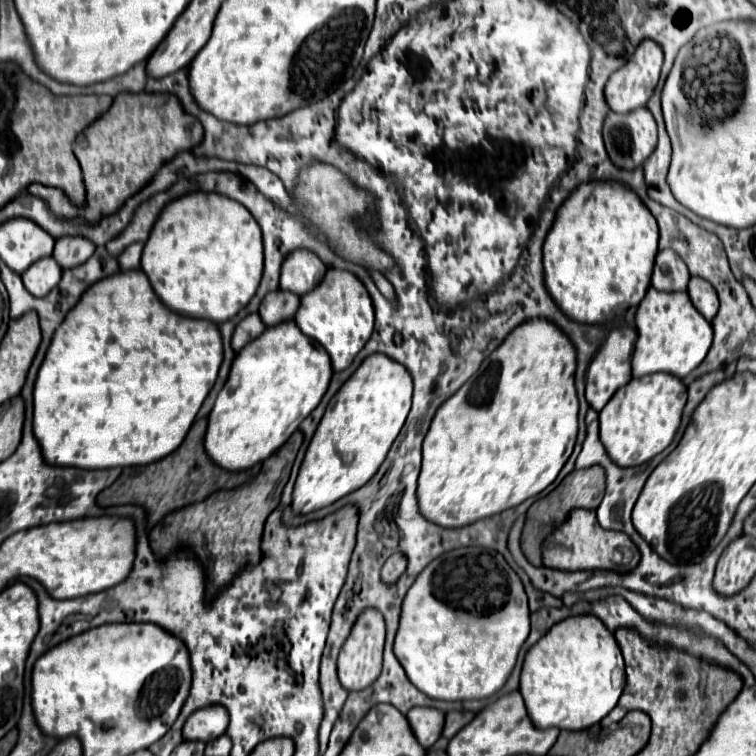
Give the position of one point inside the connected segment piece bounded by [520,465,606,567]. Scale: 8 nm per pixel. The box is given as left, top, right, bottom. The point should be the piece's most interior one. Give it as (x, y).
(584, 488)

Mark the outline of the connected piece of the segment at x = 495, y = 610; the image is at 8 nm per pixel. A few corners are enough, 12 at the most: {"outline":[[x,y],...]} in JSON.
{"outline":[[498,551],[436,557],[394,655],[432,699],[486,699],[528,633]]}

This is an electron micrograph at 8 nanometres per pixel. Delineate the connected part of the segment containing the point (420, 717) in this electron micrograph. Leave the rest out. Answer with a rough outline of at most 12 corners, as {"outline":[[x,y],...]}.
{"outline":[[432,707],[406,713],[424,749],[430,749],[444,727],[444,713]]}

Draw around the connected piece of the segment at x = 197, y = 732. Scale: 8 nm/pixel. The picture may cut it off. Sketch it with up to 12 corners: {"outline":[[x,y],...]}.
{"outline":[[208,705],[184,723],[184,739],[214,741],[228,727],[228,711]]}

